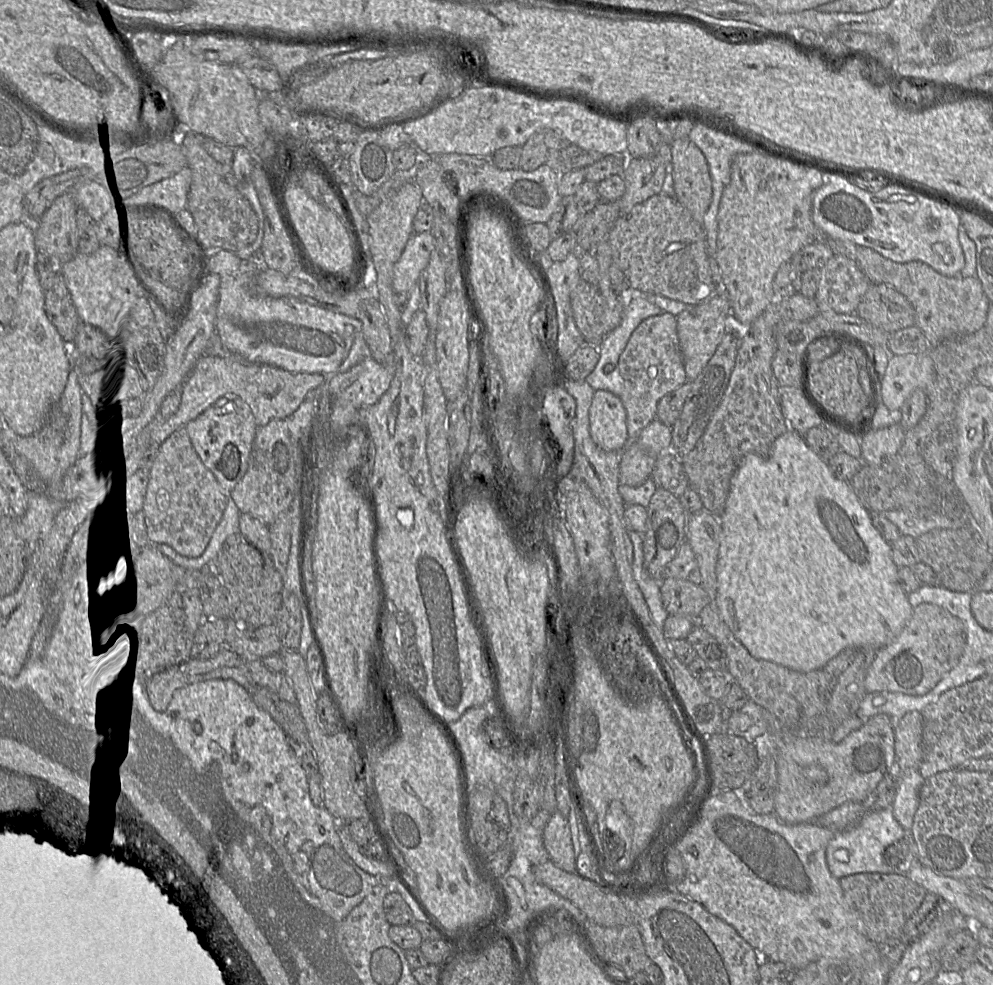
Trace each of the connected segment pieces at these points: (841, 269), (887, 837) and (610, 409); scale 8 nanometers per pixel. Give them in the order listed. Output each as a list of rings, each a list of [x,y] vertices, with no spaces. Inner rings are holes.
[[[834,255],[821,269],[815,296],[819,312],[856,313],[870,285],[870,280],[854,261],[842,255]]]
[[[848,801],[811,823],[835,832],[826,848],[826,862],[830,873],[838,880],[858,873],[906,876],[906,871],[889,866],[883,858],[884,851],[890,845],[908,836],[908,832],[894,817],[891,807],[865,812],[863,802]]]
[[[596,390],[589,409],[590,434],[606,451],[621,451],[628,439],[627,412],[620,396]]]

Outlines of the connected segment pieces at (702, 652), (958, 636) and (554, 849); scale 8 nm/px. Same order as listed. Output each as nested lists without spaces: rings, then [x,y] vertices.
[[[700,624],[693,626],[686,640],[693,646],[697,655],[705,661],[707,668],[726,673],[726,651],[717,639],[709,634]]]
[[[919,604],[899,636],[877,651],[866,672],[865,690],[924,695],[957,665],[965,646],[966,632],[960,619],[935,604]]]
[[[558,810],[551,815],[542,832],[542,840],[549,859],[558,868],[576,873],[576,857],[568,819]]]

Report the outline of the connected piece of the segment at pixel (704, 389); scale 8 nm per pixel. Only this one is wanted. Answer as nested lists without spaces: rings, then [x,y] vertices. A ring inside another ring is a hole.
[[[725,333],[714,355],[710,358],[701,373],[692,381],[691,390],[677,420],[671,427],[670,449],[683,464],[683,459],[694,449],[702,437],[714,411],[719,406],[728,386],[735,365],[739,340],[731,333]]]

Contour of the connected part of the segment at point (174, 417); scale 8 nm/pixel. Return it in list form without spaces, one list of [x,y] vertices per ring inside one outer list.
[[[204,355],[198,360],[194,369],[179,389],[180,405],[177,411],[168,418],[161,418],[157,414],[157,417],[146,427],[150,430],[152,442],[161,445],[172,433],[180,428],[185,428],[189,422],[196,419],[208,407],[226,395],[240,397],[250,407],[257,427],[262,427],[273,419],[285,419],[292,414],[307,397],[308,393],[325,383],[328,377],[321,373],[290,372],[266,364],[245,366],[221,356]]]

